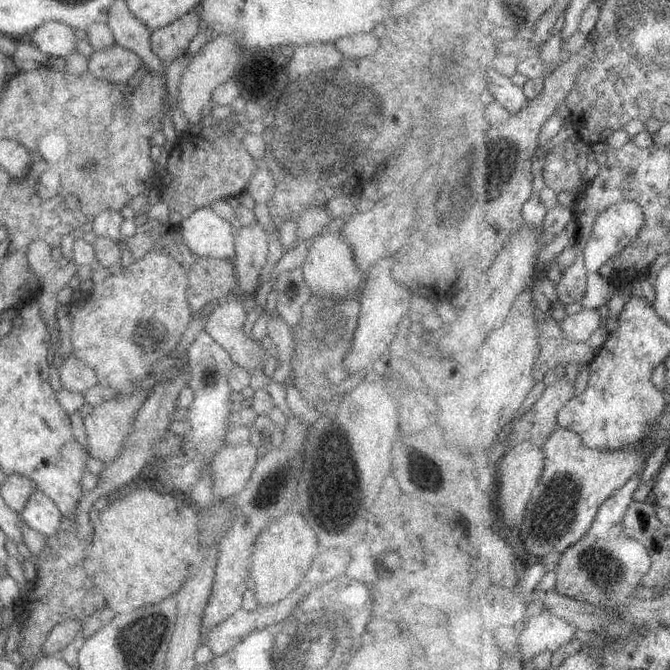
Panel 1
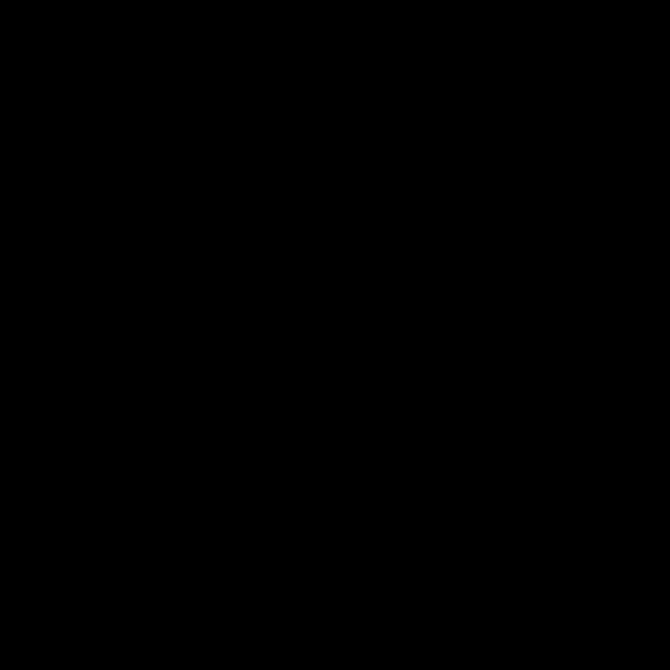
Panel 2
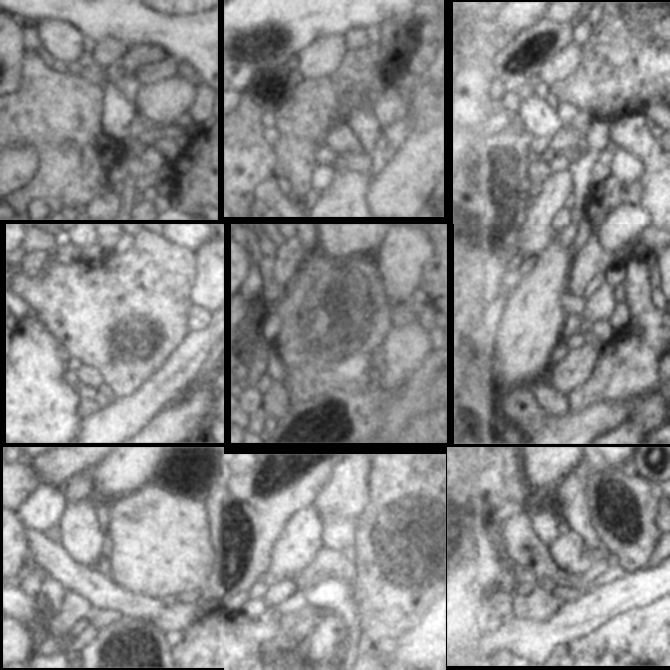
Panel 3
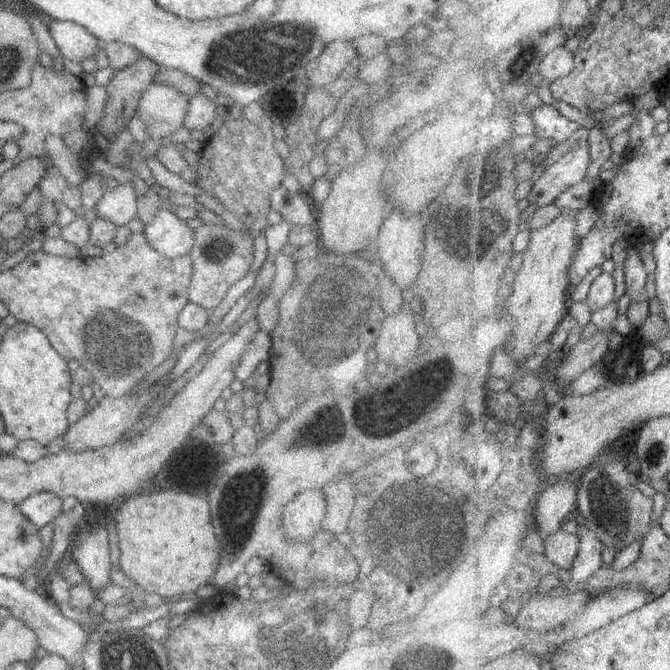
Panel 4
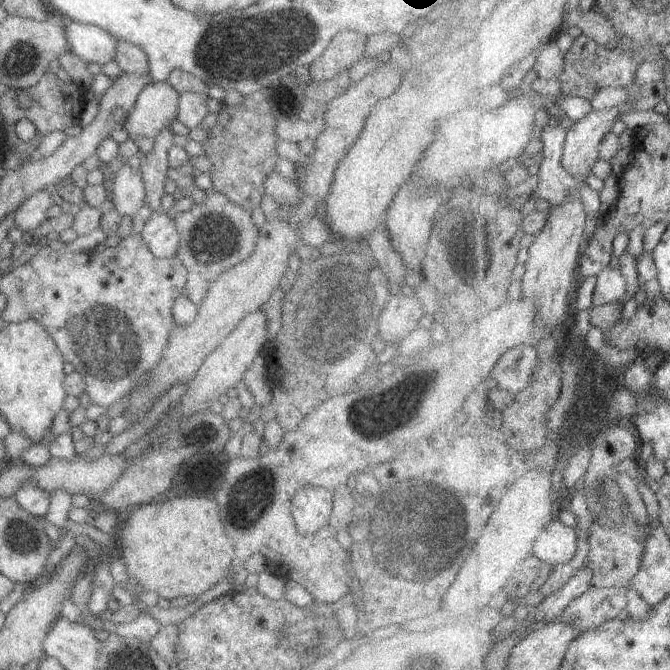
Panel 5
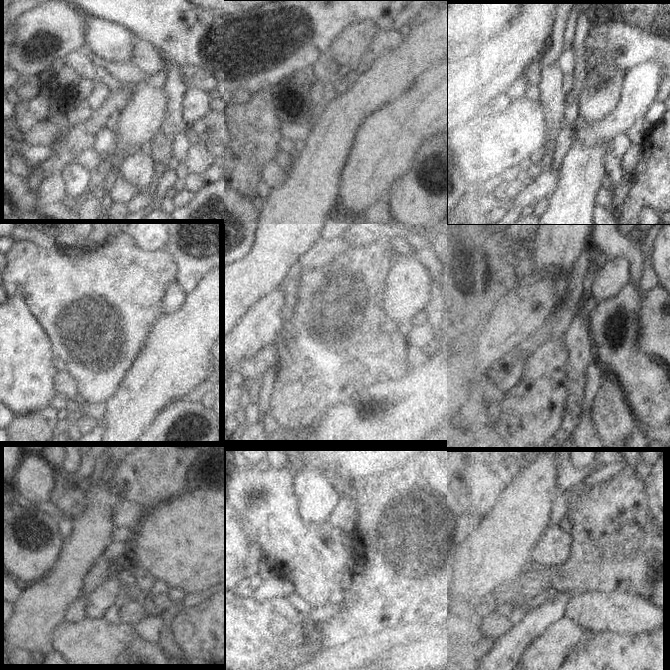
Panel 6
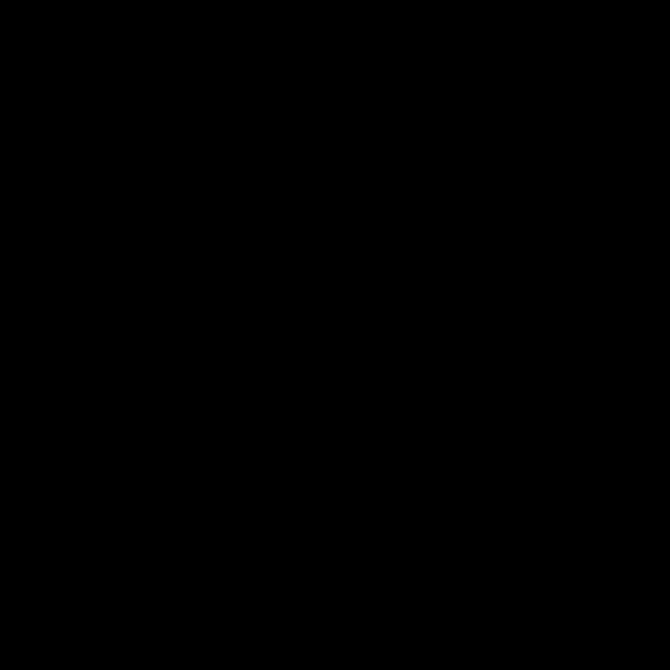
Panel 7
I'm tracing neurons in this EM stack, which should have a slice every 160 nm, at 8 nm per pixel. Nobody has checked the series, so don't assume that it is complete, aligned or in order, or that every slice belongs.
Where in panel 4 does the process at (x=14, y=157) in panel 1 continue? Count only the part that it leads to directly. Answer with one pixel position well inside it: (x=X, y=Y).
(x=9, y=191)

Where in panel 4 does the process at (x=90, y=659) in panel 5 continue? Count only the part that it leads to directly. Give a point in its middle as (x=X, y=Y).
(x=57, y=636)

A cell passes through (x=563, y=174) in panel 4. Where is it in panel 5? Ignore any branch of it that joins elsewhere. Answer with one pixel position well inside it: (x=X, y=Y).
(x=582, y=146)

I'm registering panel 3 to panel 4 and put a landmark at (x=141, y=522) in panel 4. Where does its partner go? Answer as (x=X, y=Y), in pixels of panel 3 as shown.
(x=142, y=523)

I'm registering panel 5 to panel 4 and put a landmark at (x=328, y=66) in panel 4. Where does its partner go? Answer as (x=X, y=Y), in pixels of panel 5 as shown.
(x=327, y=63)

